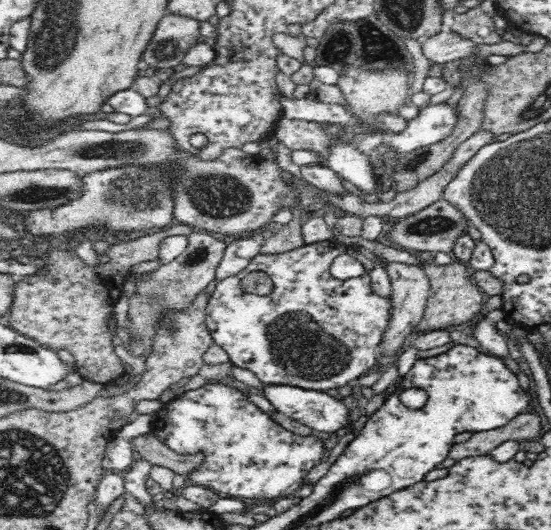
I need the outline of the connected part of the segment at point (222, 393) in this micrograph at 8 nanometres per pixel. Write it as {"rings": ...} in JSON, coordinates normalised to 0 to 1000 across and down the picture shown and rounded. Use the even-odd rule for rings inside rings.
{"rings":[[[372,725],[359,734],[336,738],[325,749],[299,760],[285,777],[274,781],[274,806],[279,821],[303,843],[325,858],[354,858],[368,855],[372,872],[339,896],[358,917],[385,923],[403,938],[436,940],[448,945],[459,942],[499,942],[539,934],[554,898],[572,877],[579,877],[586,862],[588,823],[579,813],[564,821],[539,821],[477,777],[452,755],[441,732],[432,726]]]}

